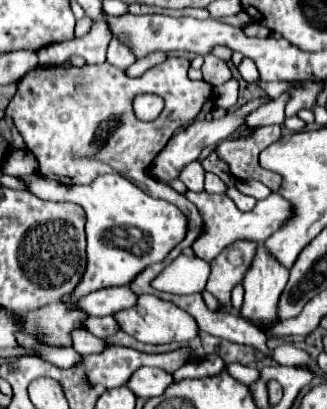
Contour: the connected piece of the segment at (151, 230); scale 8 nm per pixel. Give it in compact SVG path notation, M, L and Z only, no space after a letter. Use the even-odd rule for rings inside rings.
M36 172L30 176L20 178L26 184L26 190L42 200L54 200L54 202L74 202L82 204L86 212L86 253L87 267L84 278L72 292L72 298L80 298L88 292L108 288L108 286L128 286L130 280L154 262L164 260L164 256L184 240L186 236L186 216L170 202L150 198L146 192L142 192L138 186L134 186L130 180L126 180L120 174L106 174L98 176L88 186L72 186L62 184L56 180L46 180L38 176ZM112 228L136 228L142 232L142 240L138 240L134 246L120 248L104 240L102 234L108 234Z

